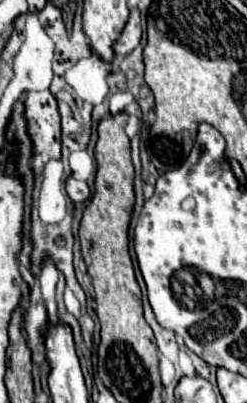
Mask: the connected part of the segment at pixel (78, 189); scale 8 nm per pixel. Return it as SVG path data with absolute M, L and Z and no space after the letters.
M70 176L70 178L66 180L66 192L68 192L68 196L70 196L70 200L72 200L74 204L80 204L80 202L84 202L84 200L90 196L88 184L86 184L84 180L76 180L74 176Z

